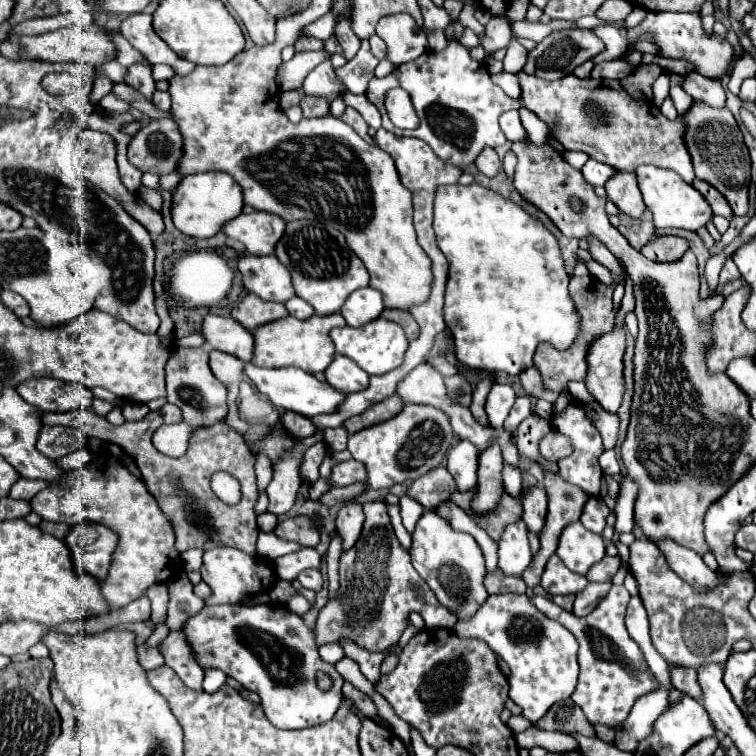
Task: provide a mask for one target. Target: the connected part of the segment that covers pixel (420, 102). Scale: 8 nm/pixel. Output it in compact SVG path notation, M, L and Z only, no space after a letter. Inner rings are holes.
M450 41L448 47L440 53L426 51L412 63L400 65L392 75L388 75L384 79L374 77L368 85L366 97L382 113L382 127L386 131L394 131L400 137L422 139L424 143L428 143L432 147L432 151L440 159L452 163L458 169L472 165L484 147L504 145L506 137L498 127L498 117L508 109L520 107L518 101L510 99L498 85L492 83L486 65L474 61L470 57L468 49L464 49L456 41ZM392 87L402 87L410 93L412 105L420 119L418 129L402 131L402 129L392 127L392 123L384 111L384 105L382 105L384 93Z

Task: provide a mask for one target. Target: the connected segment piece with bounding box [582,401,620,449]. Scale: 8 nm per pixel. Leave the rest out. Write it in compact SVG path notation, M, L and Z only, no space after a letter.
M586 401L582 403L584 409L588 411L588 419L594 421L594 425L598 427L602 439L604 439L604 447L606 449L612 449L616 445L616 437L618 437L618 415L616 413L608 413L604 411L598 403L592 403L592 401Z

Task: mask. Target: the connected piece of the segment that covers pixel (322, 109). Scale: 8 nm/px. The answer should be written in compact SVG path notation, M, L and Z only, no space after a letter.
M308 95L302 97L300 107L302 107L306 119L310 119L310 117L326 117L326 115L330 113L328 101L324 101L324 99L316 99L316 97L308 97Z

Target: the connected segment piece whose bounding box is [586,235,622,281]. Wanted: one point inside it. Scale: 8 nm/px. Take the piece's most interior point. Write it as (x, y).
(599, 252)

